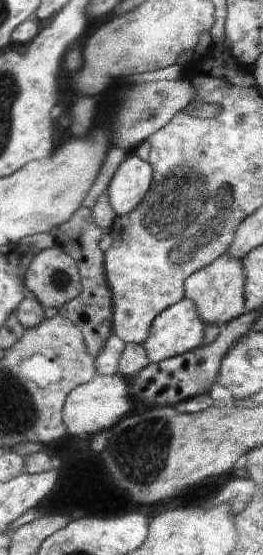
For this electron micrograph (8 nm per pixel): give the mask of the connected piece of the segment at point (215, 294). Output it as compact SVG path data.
M229 254L219 256L213 264L198 269L187 280L187 298L195 301L198 313L204 322L209 324L226 324L245 313L246 307L246 270L242 259L234 258Z

